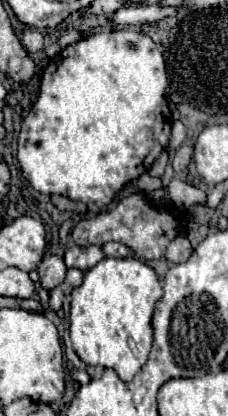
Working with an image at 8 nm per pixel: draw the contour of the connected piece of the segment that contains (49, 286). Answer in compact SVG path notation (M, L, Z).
M46 254L42 258L42 262L38 264L38 274L40 274L40 286L50 292L50 290L54 290L56 286L60 286L64 282L66 264L60 256Z

